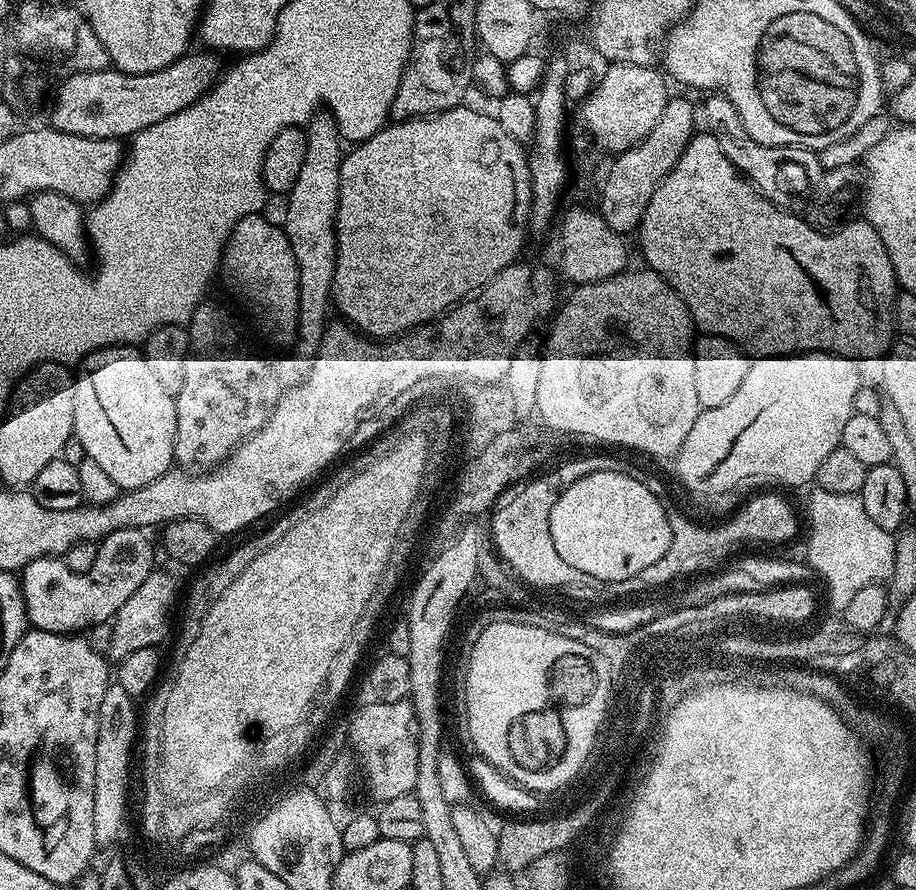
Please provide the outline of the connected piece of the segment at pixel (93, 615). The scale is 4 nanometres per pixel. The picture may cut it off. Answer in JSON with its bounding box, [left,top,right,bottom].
[20,528,154,634]

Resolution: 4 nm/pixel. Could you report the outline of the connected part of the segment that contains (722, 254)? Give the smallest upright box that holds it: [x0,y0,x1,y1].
[638,130,898,361]

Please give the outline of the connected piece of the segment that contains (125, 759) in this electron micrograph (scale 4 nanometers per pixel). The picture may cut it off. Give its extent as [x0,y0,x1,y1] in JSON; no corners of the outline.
[94,683,138,846]

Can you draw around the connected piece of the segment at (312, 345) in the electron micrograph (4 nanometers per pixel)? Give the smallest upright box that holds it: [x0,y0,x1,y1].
[282,110,342,358]

